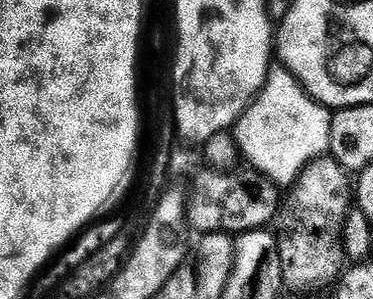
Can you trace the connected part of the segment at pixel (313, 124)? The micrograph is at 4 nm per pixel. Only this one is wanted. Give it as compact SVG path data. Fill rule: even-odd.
M276 65L269 70L259 95L236 120L234 142L239 154L245 155L267 182L288 189L308 163L329 150L331 123L329 108L316 102L283 66Z

